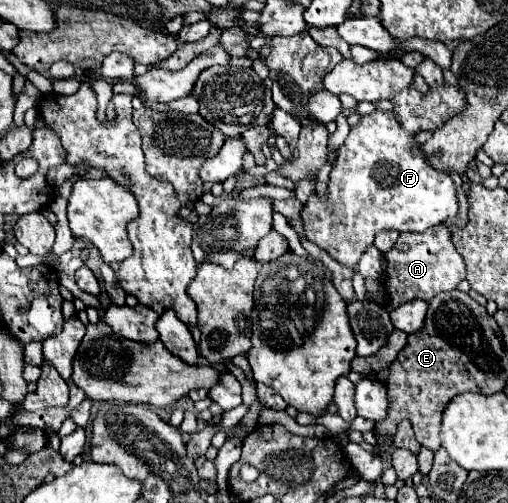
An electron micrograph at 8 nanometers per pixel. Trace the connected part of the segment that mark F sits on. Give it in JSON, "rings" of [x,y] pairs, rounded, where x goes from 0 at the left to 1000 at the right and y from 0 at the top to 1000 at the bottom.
{"rings":[[[736,219],[709,235],[701,250],[689,254],[681,282],[669,294],[661,314],[661,334],[650,342],[642,394],[630,394],[622,382],[610,386],[606,402],[594,410],[591,433],[598,445],[598,465],[610,481],[642,497],[654,513],[661,513],[677,529],[701,529],[709,509],[732,489],[740,461],[748,457],[783,457],[783,461],[835,461],[878,433],[894,433],[902,421],[898,374],[878,342],[854,338],[811,266],[791,262],[783,243],[776,239],[776,223]]]}

